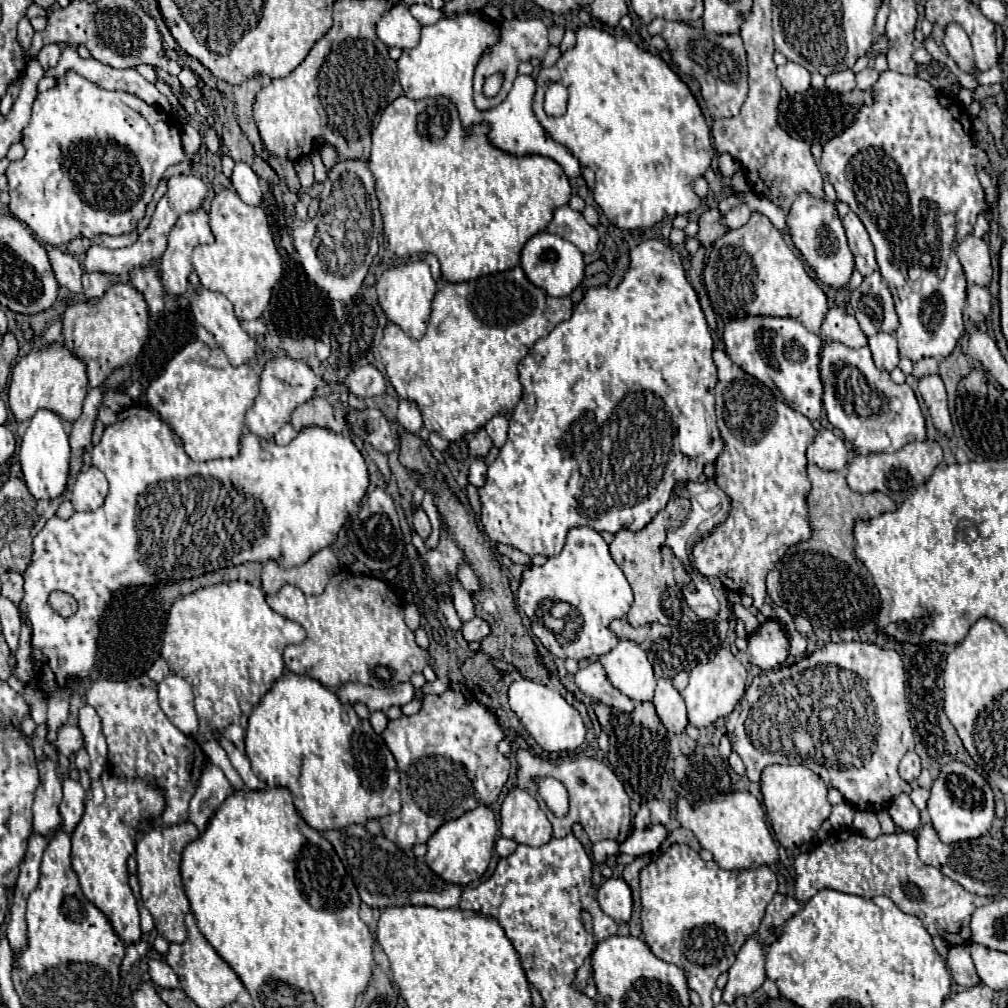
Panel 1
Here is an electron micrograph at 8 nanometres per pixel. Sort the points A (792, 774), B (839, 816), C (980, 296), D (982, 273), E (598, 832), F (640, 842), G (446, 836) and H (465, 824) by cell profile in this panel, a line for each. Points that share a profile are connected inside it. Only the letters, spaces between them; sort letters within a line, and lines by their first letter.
A
B
C
D
E
F
G H

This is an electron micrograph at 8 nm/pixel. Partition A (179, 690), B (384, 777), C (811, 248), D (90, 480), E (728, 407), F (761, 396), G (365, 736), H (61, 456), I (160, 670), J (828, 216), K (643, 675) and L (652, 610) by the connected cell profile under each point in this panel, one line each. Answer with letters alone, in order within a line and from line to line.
A
B G
C J
D
E F
H
I
K
L

